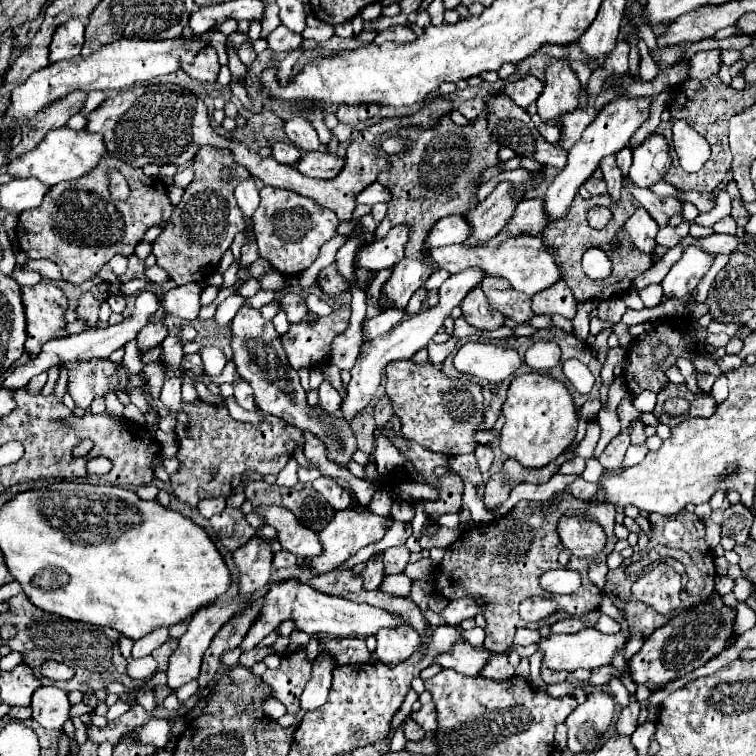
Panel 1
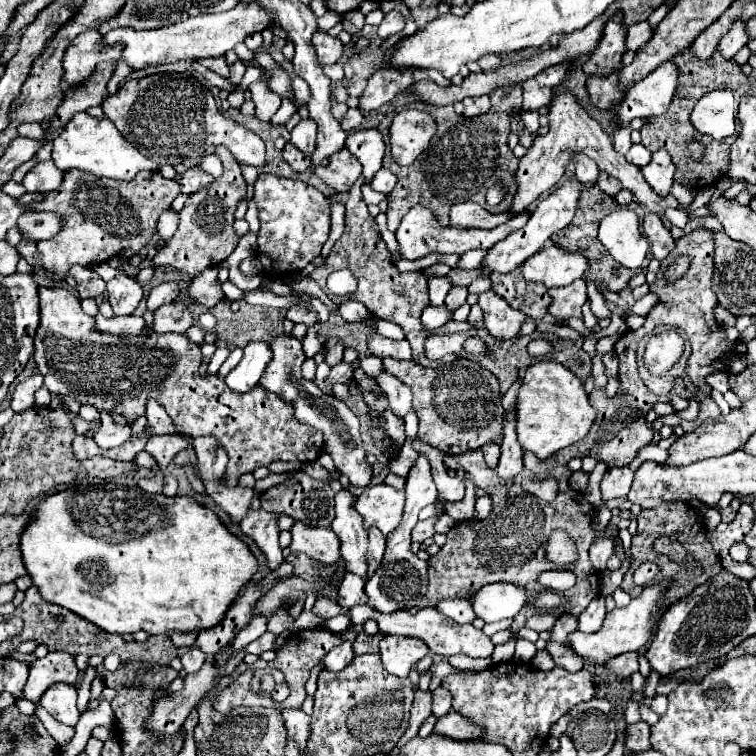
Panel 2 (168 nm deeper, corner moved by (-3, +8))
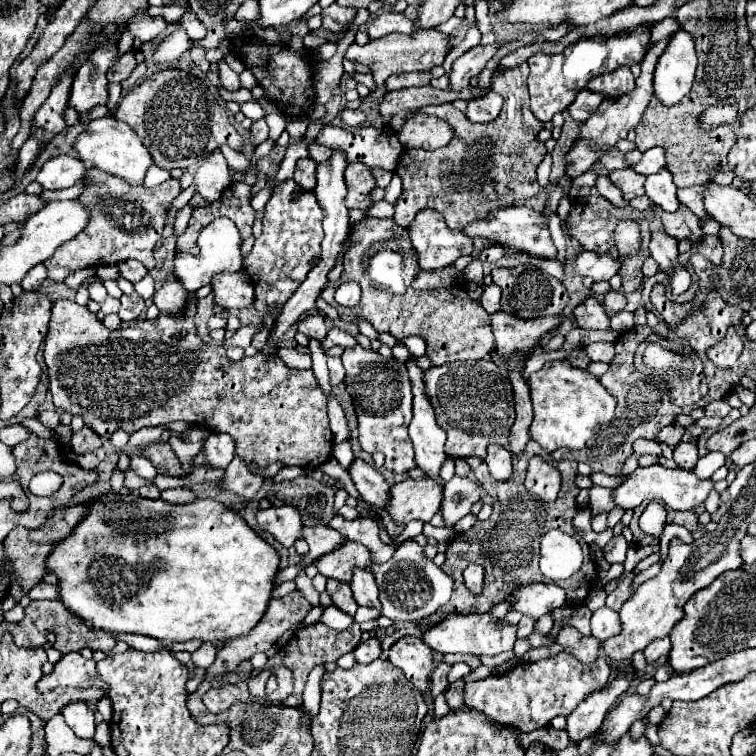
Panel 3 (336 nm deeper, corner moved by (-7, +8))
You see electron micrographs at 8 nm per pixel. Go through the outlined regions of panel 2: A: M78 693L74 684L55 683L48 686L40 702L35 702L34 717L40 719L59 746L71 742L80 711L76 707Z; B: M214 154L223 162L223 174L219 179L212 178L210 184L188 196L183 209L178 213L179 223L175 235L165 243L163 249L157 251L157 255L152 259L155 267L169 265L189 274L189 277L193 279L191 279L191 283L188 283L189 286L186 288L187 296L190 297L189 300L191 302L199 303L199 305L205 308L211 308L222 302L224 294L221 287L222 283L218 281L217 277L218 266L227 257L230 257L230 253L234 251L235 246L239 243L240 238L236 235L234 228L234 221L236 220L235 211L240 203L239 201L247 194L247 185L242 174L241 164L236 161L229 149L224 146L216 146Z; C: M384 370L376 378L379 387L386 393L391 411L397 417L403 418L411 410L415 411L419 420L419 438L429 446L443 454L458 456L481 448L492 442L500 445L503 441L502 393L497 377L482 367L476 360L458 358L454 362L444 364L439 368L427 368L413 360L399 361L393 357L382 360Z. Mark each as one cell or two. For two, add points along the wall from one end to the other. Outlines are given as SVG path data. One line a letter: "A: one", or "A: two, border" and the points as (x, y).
A: two, border (40, 702), (57, 720), (72, 727)
B: two, border (217, 266), (209, 266), (191, 277)
C: two, border (384, 369), (387, 373), (396, 376), (408, 386), (411, 391), (412, 409)

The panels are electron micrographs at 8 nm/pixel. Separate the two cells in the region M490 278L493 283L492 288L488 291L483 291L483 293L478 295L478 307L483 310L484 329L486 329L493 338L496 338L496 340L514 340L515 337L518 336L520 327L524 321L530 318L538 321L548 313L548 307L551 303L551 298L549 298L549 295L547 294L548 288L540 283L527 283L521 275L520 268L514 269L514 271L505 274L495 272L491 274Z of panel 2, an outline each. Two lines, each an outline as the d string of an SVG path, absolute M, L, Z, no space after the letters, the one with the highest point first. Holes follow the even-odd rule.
M520 268L514 269L508 273L493 273L490 276L492 285L492 291L499 297L503 297L504 301L507 301L513 309L522 311L527 316L527 319L538 321L548 313L548 307L551 303L551 298L547 294L548 288L540 283L527 283L521 275Z
M490 288L478 295L478 304L484 314L484 329L496 340L515 339L527 316L518 309L513 309L503 297Z

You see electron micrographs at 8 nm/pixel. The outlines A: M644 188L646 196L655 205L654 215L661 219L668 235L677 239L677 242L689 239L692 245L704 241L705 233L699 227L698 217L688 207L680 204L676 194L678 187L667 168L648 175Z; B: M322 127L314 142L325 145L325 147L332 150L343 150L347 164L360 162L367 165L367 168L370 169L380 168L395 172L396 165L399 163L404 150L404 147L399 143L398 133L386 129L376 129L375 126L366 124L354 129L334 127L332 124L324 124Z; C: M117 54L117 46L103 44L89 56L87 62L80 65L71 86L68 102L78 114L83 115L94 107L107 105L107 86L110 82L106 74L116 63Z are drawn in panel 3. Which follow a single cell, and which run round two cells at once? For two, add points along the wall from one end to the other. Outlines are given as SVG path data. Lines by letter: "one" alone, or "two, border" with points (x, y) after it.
A: two, border (680, 204), (672, 212), (668, 212), (658, 205), (655, 206)
B: one
C: one

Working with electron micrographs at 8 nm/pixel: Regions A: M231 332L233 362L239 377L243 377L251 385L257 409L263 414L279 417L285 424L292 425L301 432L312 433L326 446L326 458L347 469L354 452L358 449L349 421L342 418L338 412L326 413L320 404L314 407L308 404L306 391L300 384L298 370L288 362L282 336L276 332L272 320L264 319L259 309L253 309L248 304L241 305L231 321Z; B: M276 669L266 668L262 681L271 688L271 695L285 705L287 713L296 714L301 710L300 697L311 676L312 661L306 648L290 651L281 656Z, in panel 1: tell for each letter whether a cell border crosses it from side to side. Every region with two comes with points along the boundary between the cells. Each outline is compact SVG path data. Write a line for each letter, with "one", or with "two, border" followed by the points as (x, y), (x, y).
A: one
B: one

